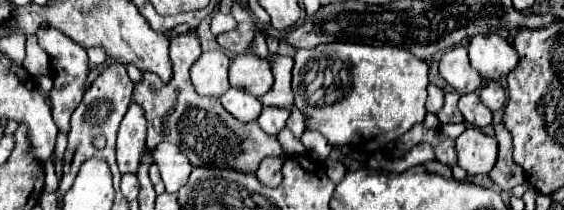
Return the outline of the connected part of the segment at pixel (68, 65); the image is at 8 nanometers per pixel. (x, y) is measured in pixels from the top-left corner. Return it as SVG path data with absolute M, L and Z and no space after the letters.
M41 27L37 33L37 39L39 39L41 49L49 55L49 63L51 63L53 89L49 93L49 101L51 101L51 109L53 109L53 121L61 133L69 133L71 113L73 113L73 109L77 109L77 105L83 99L85 81L89 75L87 51L81 45L75 45L75 41L71 41L69 37L65 37L63 33L59 33L53 27Z

